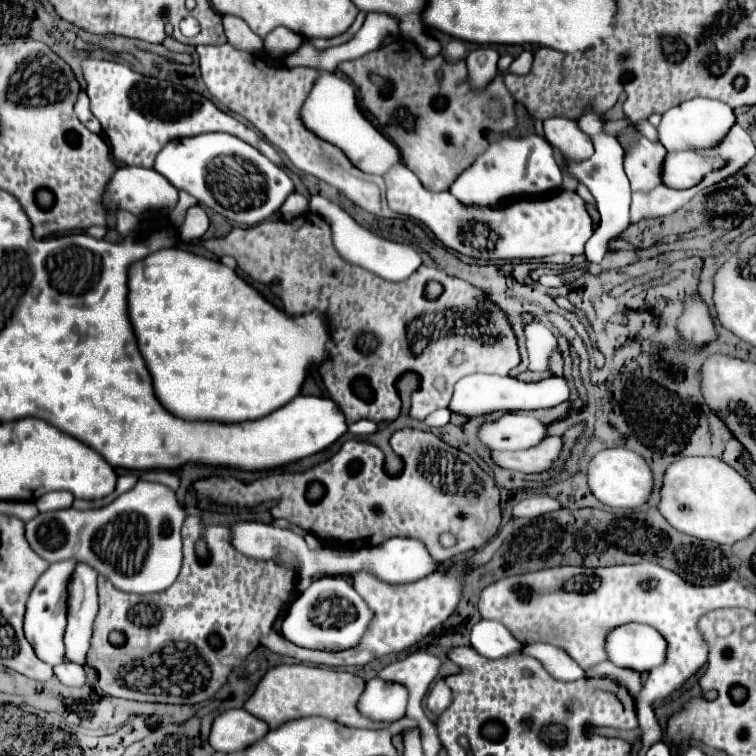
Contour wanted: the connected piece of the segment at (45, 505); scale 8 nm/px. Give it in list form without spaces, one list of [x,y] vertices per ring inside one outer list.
[[[53,491],[45,493],[37,503],[39,503],[39,511],[55,511],[55,509],[65,509],[71,507],[74,496],[69,491]]]

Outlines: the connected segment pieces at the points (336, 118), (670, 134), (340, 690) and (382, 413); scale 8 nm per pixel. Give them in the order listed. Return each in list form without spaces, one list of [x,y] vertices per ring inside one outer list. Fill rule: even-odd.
[[[319,71],[317,83],[313,83],[301,107],[301,121],[319,139],[333,143],[335,147],[341,147],[347,159],[361,171],[367,171],[371,175],[383,175],[393,163],[399,161],[397,147],[389,139],[385,139],[359,111],[355,101],[355,89],[351,87],[351,83],[337,77],[335,73]]]
[[[693,99],[663,113],[663,119],[657,131],[667,151],[709,149],[709,147],[715,147],[725,137],[725,133],[731,129],[733,123],[735,123],[735,115],[727,103],[715,101],[715,99]]]
[[[275,665],[261,677],[261,681],[257,683],[253,695],[247,699],[243,709],[255,715],[257,719],[265,721],[269,729],[275,729],[285,721],[309,717],[309,715],[333,719],[335,723],[347,727],[363,727],[363,729],[387,727],[385,723],[373,723],[357,713],[355,705],[359,695],[363,693],[363,687],[365,681],[347,671],[333,671],[311,665]]]
[[[305,213],[289,223],[285,223],[283,219],[279,221],[265,221],[265,223],[259,223],[255,227],[249,227],[249,229],[233,229],[227,237],[223,239],[215,239],[215,247],[207,247],[207,251],[215,253],[217,257],[223,257],[223,255],[231,255],[235,257],[237,261],[237,267],[241,271],[245,271],[253,281],[257,283],[263,283],[269,287],[269,291],[279,297],[283,301],[283,307],[287,311],[289,317],[293,319],[299,319],[299,317],[305,317],[305,315],[313,315],[317,311],[321,311],[325,317],[327,317],[327,323],[329,323],[329,333],[331,333],[331,351],[329,351],[329,357],[319,365],[319,375],[323,379],[323,385],[325,389],[329,391],[331,399],[339,405],[339,409],[343,411],[343,415],[347,417],[347,423],[355,423],[359,419],[371,419],[371,421],[395,421],[399,411],[401,411],[401,397],[399,397],[399,391],[395,387],[397,379],[407,373],[407,371],[413,371],[419,375],[419,389],[411,393],[411,411],[409,415],[413,419],[425,419],[431,411],[439,409],[439,407],[447,407],[449,401],[451,401],[451,395],[453,395],[453,385],[471,373],[495,373],[495,375],[509,375],[509,371],[519,365],[519,351],[517,351],[517,345],[515,341],[505,341],[505,343],[489,343],[489,341],[495,341],[497,337],[497,327],[487,319],[487,315],[483,313],[479,317],[477,323],[473,325],[467,325],[467,327],[473,327],[473,333],[475,337],[483,337],[485,343],[477,343],[477,339],[469,339],[465,335],[459,335],[459,333],[453,333],[449,331],[447,335],[427,343],[425,349],[421,351],[413,351],[411,347],[411,341],[407,339],[407,327],[409,323],[413,323],[417,317],[421,315],[427,315],[427,313],[443,313],[443,311],[451,311],[451,313],[463,313],[465,315],[465,323],[471,323],[473,319],[477,319],[477,315],[467,315],[469,311],[469,303],[477,303],[477,299],[485,299],[481,297],[481,291],[477,291],[473,285],[457,279],[457,277],[449,277],[445,271],[437,271],[433,267],[425,267],[421,265],[407,281],[401,281],[401,283],[391,283],[391,281],[383,281],[379,277],[375,277],[373,273],[361,269],[361,267],[353,267],[349,263],[345,263],[333,249],[331,245],[331,235],[329,235],[329,225],[325,225],[325,221],[315,215],[315,213]],[[429,281],[439,281],[443,285],[443,295],[437,297],[435,301],[429,301],[425,297],[425,285]],[[461,349],[467,359],[463,365],[459,367],[451,367],[449,365],[449,357]],[[359,377],[365,377],[367,379],[367,385],[371,387],[373,391],[373,397],[371,401],[365,401],[361,399],[355,389],[353,389],[353,383],[355,379]]]

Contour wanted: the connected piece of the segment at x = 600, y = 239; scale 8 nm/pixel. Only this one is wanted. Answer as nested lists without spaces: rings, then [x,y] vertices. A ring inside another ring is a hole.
[[[585,111],[583,117],[577,123],[581,127],[581,131],[591,135],[593,145],[595,145],[595,155],[589,157],[587,161],[581,161],[581,163],[567,163],[567,171],[579,183],[583,183],[591,191],[595,201],[597,201],[597,209],[601,213],[601,223],[595,229],[593,237],[585,243],[585,257],[587,257],[589,263],[601,263],[603,255],[609,251],[607,243],[629,227],[631,189],[629,189],[629,179],[627,179],[627,175],[623,171],[623,149],[621,149],[621,145],[617,143],[615,137],[609,137],[609,135],[603,133],[601,117],[597,113],[593,113],[593,111]]]

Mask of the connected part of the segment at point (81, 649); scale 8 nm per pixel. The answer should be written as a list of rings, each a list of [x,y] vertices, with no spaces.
[[[79,563],[69,583],[65,657],[79,665],[85,663],[91,627],[97,615],[97,577],[93,567]]]

